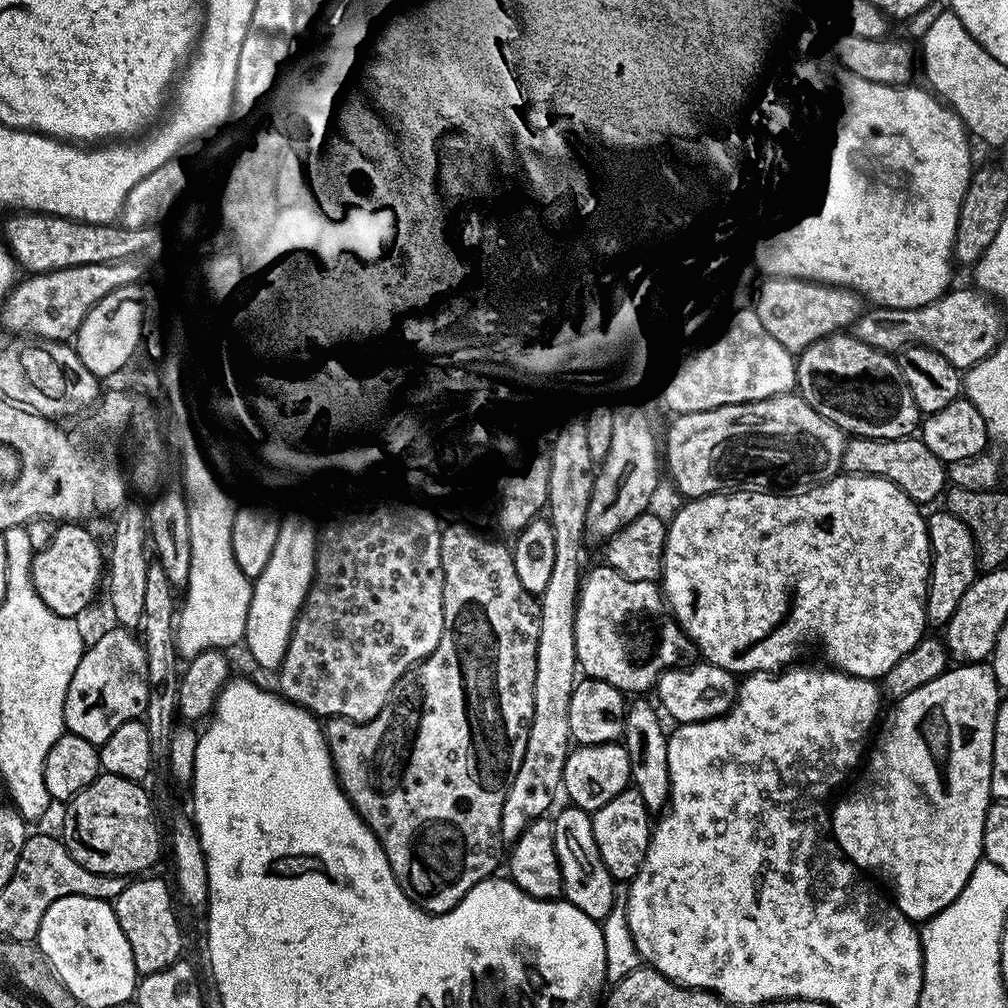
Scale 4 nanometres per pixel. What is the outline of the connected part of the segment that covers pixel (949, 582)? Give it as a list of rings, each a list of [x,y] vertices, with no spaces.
[[[947,510],[936,512],[927,517],[928,537],[932,547],[932,577],[928,580],[928,602],[926,612],[928,623],[934,629],[943,629],[948,619],[958,610],[958,602],[962,602],[962,594],[970,590],[978,575],[978,553],[976,539],[970,534],[970,526],[962,522],[954,513]]]

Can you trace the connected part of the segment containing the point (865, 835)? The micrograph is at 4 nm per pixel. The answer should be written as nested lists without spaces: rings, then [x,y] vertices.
[[[964,662],[959,666],[949,667],[948,671],[934,678],[934,682],[926,682],[926,686],[918,686],[918,690],[910,690],[910,694],[899,697],[893,703],[896,705],[893,706],[888,721],[886,721],[887,716],[883,721],[884,733],[881,734],[880,741],[876,744],[876,757],[872,760],[872,773],[868,776],[868,788],[856,788],[845,800],[835,801],[832,810],[832,836],[838,842],[838,846],[857,868],[873,877],[881,876],[892,887],[891,895],[894,897],[898,910],[902,910],[902,914],[906,914],[913,922],[926,921],[936,916],[946,906],[950,906],[950,902],[958,898],[970,874],[984,856],[984,823],[988,806],[993,803],[990,774],[992,773],[996,710],[1002,703],[1000,695],[1002,695],[1002,689],[997,684],[996,675],[992,673],[987,663]]]

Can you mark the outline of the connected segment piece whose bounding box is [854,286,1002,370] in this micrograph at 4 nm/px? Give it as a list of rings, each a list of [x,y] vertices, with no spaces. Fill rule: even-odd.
[[[972,286],[960,288],[957,292],[950,290],[925,308],[885,308],[875,314],[877,316],[865,315],[854,328],[857,338],[871,348],[889,354],[900,354],[917,346],[929,348],[961,370],[982,363],[995,352],[1002,340],[1001,309],[985,293]]]

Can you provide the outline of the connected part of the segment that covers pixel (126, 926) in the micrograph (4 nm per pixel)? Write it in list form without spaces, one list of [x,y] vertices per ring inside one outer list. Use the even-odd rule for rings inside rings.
[[[148,874],[125,883],[122,894],[118,894],[112,904],[118,926],[122,926],[126,942],[130,942],[130,954],[140,976],[150,976],[166,970],[181,959],[183,952],[180,951],[184,948],[184,932],[180,929],[179,918],[176,917],[177,905],[174,903],[173,889],[167,879],[159,880],[152,875],[156,874]]]

